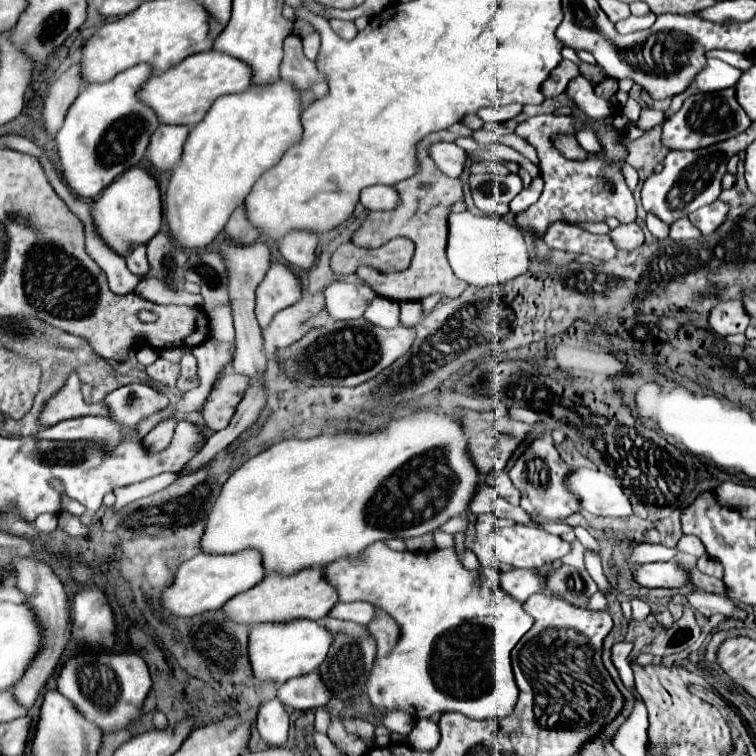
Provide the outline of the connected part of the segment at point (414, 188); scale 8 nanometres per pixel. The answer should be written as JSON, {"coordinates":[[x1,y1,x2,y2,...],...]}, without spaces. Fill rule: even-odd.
{"coordinates":[[458,122,452,124,452,128,434,132,430,136,426,136,426,140,422,140,418,144,418,160,420,160,420,170,408,178,396,184,396,190,400,192,400,206,392,212,370,212,368,218,364,220,364,224,354,232,352,242,358,246,366,246,366,248,378,248,382,244,386,244,392,238,404,236,410,238,416,244,416,252,412,258,410,268,402,270,402,272,394,272,394,274,382,274,374,268,360,268,356,274,358,278,368,284,376,294,388,298,388,300,396,300,396,302,408,302,408,300,422,300,426,296,434,296,440,294,442,298,456,298,464,292,464,288,468,286,466,282,458,280,448,264,446,258,446,246,448,246,448,216,452,212,452,206,456,202,464,200,464,192,462,192,462,180,460,178,448,178,446,174,442,174,434,160,430,158,428,148,434,142,454,142,460,136,472,136,472,130],[422,182,430,182,430,188,420,188]]}

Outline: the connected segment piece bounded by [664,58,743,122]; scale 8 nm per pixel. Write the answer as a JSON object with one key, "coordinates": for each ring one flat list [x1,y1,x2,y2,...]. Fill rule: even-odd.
{"coordinates":[[710,58,706,62,706,66,696,74,696,78,692,80,692,84,682,94,672,98,671,105,665,114,664,122,669,120,670,116,681,108,688,96,730,88,730,86,734,86,738,82,738,78,740,78,742,73,738,68,732,68,730,64,726,64,726,62,718,60,718,58]]}

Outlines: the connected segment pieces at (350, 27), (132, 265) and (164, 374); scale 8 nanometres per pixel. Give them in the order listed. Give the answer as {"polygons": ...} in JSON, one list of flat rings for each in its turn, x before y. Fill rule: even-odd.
{"polygons":[[[330,20,330,26,340,38,346,38,346,40,352,40,358,32,354,22,348,22,348,20]],[[138,246,134,248,134,252,126,258,128,270,140,278,144,278,148,274,148,260,146,260,146,246]],[[158,358,154,364,146,366,146,372,152,380,164,384,164,386,176,386,178,374,180,374,180,366,176,362,168,362,164,358]]]}

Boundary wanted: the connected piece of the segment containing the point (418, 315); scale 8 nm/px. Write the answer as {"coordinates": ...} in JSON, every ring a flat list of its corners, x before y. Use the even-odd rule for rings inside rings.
{"coordinates":[[400,304,400,324,412,328,422,320,422,306,418,304]]}

